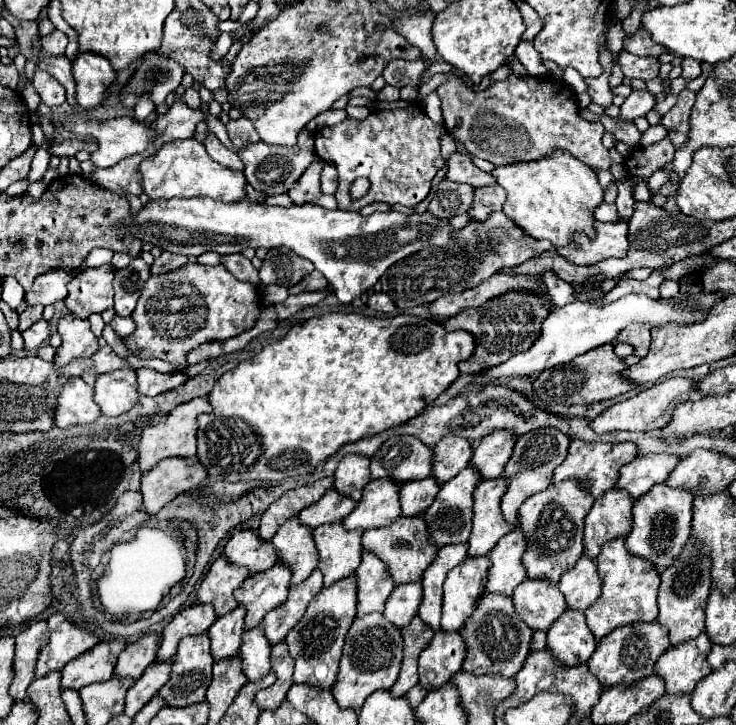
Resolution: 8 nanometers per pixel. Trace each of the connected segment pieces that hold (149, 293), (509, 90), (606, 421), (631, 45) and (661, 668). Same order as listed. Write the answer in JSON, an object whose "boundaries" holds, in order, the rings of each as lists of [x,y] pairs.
{"boundaries":[[[[185,264],[169,274],[151,276],[133,310],[137,330],[125,338],[141,358],[163,358],[187,366],[185,354],[209,340],[225,340],[251,328],[259,316],[257,290],[237,280],[223,264]]],[[[511,74],[507,80],[495,82],[487,90],[475,92],[463,84],[461,78],[449,76],[437,88],[437,94],[449,134],[461,142],[471,156],[489,160],[495,166],[507,166],[547,158],[559,148],[595,172],[611,168],[609,150],[601,144],[603,124],[581,118],[577,98],[563,80],[551,76],[519,78]]],[[[669,378],[657,386],[651,386],[643,392],[639,392],[633,398],[627,398],[627,400],[615,404],[613,408],[607,408],[595,420],[591,420],[589,426],[595,434],[611,434],[611,432],[621,432],[621,430],[629,430],[629,432],[659,430],[671,418],[671,412],[675,410],[675,406],[689,400],[691,396],[693,396],[693,380],[691,378]]],[[[641,28],[635,34],[623,38],[623,50],[637,54],[637,56],[661,56],[665,52],[665,48],[651,42],[649,34],[645,34],[645,30]]],[[[707,634],[673,646],[663,652],[655,664],[655,674],[665,682],[667,694],[689,694],[695,684],[711,672],[707,654],[711,652],[711,640]]]]}

